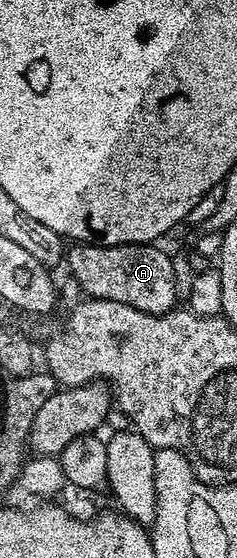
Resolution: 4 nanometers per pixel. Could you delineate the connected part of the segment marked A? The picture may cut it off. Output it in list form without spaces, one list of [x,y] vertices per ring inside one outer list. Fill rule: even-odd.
[[[82,244],[70,247],[67,264],[73,267],[73,276],[86,297],[94,300],[123,302],[143,310],[147,314],[162,316],[178,307],[179,291],[175,272],[172,270],[173,257],[169,252],[151,244],[120,244],[105,248],[101,244]]]

